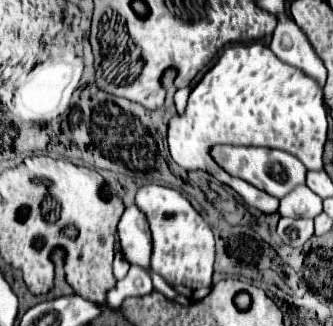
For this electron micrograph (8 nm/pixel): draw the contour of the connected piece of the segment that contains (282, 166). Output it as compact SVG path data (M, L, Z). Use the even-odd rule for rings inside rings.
M214 145L210 149L212 159L226 169L230 175L240 177L248 183L252 183L254 187L282 199L284 195L288 195L294 187L302 185L306 181L306 167L302 165L302 161L298 161L294 155L284 153L280 149L260 149L260 147L234 147L234 145Z

